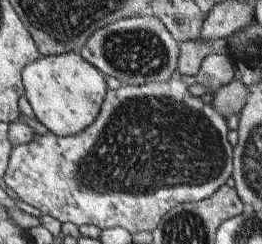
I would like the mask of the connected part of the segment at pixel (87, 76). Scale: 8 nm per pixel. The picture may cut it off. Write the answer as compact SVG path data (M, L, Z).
M79 52L41 56L23 71L25 97L35 117L60 137L75 136L88 129L99 116L108 89L106 75Z

